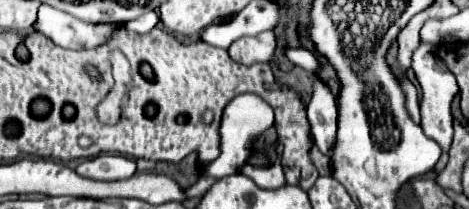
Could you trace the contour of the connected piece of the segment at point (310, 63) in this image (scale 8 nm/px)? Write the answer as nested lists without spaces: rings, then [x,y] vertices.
[[[288,47],[288,49],[286,49],[286,57],[288,57],[294,65],[302,67],[304,71],[308,71],[310,75],[318,75],[320,63],[318,63],[318,59],[314,57],[312,51],[308,51],[308,49],[304,49],[304,47]]]

